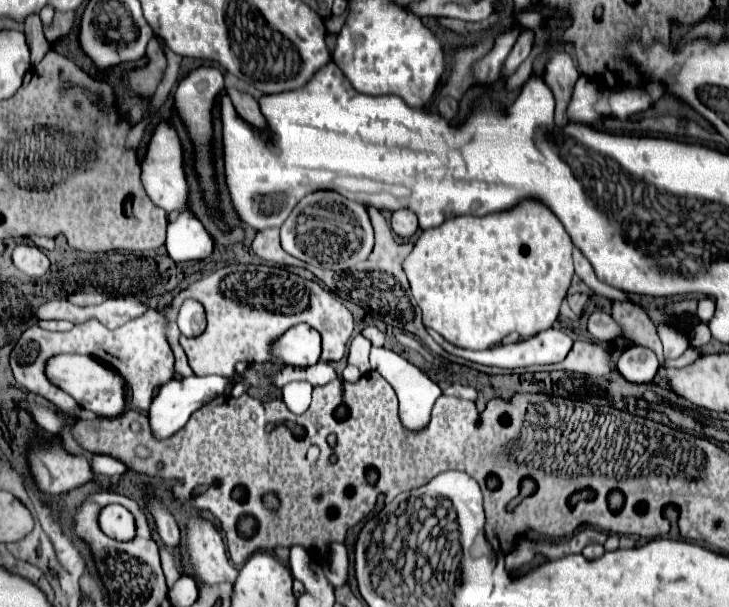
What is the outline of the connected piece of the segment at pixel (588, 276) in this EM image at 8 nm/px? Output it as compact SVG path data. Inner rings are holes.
M574 249L574 267L576 267L576 275L578 275L596 295L602 295L602 297L608 297L608 299L628 299L622 291L618 291L618 289L602 283L602 281L596 277L592 265L580 255L578 249Z

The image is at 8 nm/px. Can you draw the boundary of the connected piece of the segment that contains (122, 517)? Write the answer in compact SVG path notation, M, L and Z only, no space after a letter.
M111 504L102 508L98 523L100 529L116 541L130 541L134 537L134 517L121 505Z

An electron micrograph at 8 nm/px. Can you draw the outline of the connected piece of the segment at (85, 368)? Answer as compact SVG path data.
M62 353L62 355L50 357L44 371L48 373L48 381L52 381L56 387L60 387L71 395L82 409L94 411L100 417L116 417L126 409L126 403L124 403L126 379L120 373L100 365L92 357L84 357L84 355L76 355L76 353L74 355Z

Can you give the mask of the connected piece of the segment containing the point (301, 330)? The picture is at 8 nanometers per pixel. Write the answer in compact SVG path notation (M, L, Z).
M296 325L288 329L274 345L276 357L292 367L316 365L322 353L322 337L310 325Z

